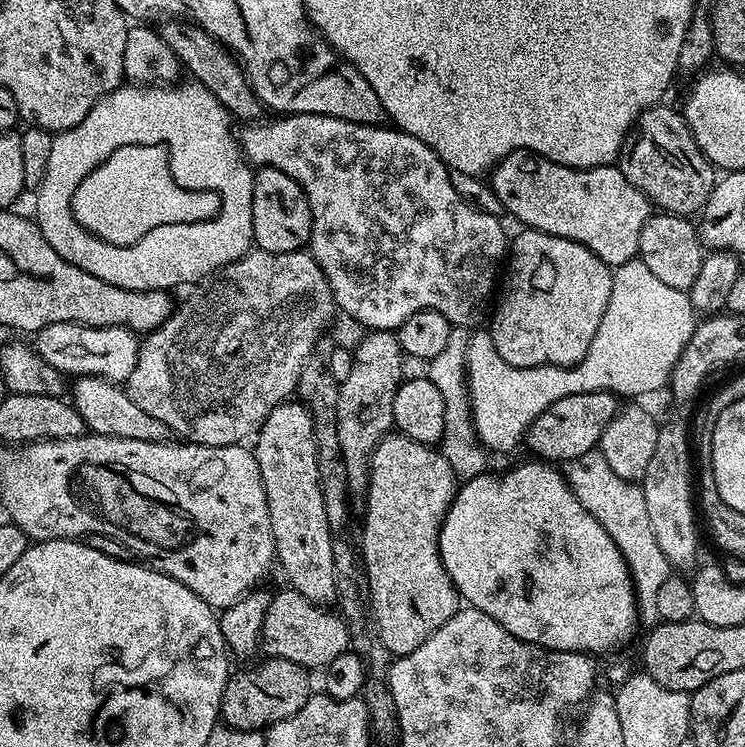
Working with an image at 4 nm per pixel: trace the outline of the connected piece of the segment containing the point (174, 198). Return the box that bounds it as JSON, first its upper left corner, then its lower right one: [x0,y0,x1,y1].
[72,144,220,246]

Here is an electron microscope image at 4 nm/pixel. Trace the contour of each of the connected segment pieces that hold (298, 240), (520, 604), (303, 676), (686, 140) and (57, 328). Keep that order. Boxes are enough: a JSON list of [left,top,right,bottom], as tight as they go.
[[252,166,312,252],[440,464,638,652],[220,654,314,730],[618,106,718,217],[34,322,142,382]]

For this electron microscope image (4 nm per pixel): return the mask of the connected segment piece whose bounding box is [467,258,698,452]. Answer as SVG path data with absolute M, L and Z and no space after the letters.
M633 258L625 264L615 265L612 273L612 289L610 302L606 302L606 314L602 314L602 322L598 322L598 334L594 334L594 342L590 342L590 350L578 364L570 368L559 368L544 364L540 369L519 368L510 366L498 354L492 341L491 331L473 331L469 338L468 348L468 386L472 400L473 422L476 424L477 437L488 450L497 448L500 452L508 452L516 443L521 443L526 429L541 416L554 402L562 398L570 398L570 394L586 394L587 392L611 392L617 397L640 398L643 392L656 392L669 383L672 368L680 359L680 353L690 342L690 332L696 326L698 313L692 307L687 291L666 286L656 275L650 274L646 266Z

